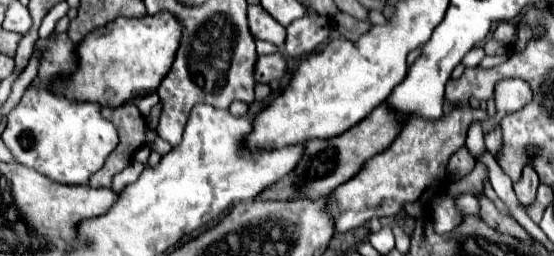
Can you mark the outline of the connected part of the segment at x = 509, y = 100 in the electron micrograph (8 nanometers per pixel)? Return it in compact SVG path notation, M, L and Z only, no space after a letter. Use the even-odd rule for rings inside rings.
M504 79L494 89L494 101L496 101L496 115L482 123L482 133L490 133L492 129L500 127L502 117L506 117L512 111L522 109L532 101L532 89L522 79Z

